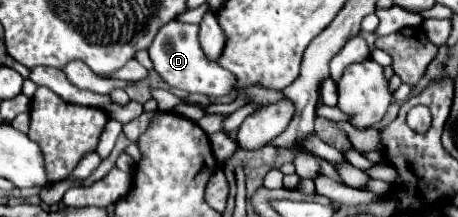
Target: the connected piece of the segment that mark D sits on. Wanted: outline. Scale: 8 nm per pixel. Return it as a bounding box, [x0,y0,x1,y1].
[148,20,234,96]

